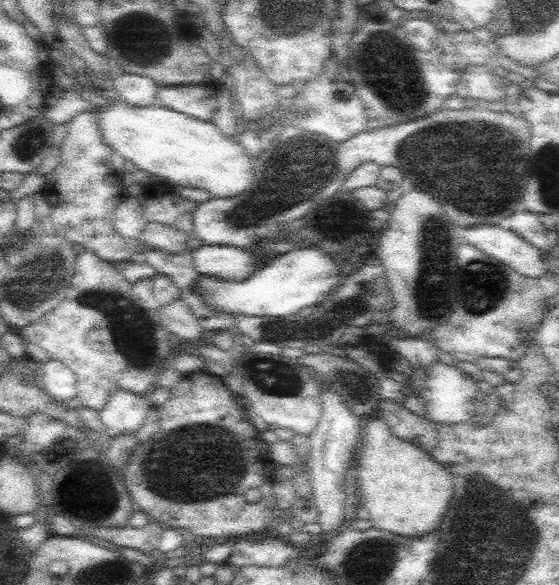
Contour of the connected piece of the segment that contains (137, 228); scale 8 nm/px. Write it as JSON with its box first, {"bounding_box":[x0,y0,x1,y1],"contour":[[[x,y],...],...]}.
{"bounding_box":[113,195,147,239],"contour":[[[127,195],[113,216],[115,231],[123,239],[137,239],[147,224],[137,196]]]}

